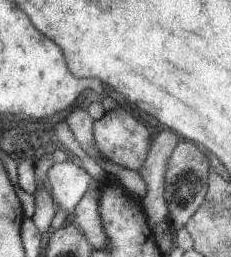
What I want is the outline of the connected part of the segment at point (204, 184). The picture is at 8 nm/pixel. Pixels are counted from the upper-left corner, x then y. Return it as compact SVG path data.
M180 139L176 149L172 151L168 163L166 163L165 199L168 205L168 220L173 232L176 233L180 227L184 227L189 220L196 214L196 209L200 208L207 190L210 188L210 170L213 167L211 159L204 155L198 145L190 140Z

